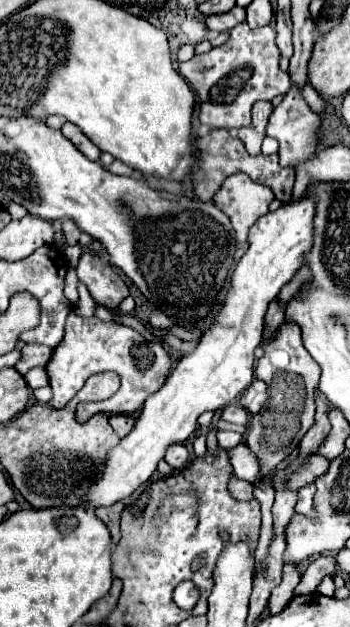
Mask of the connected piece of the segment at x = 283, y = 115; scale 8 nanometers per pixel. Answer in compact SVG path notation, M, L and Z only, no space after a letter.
M291 87L285 95L285 99L273 109L267 125L267 135L279 141L279 163L281 167L295 165L299 161L305 161L313 155L317 149L317 129L321 125L321 119L317 113L311 111L311 107L305 103L305 99L299 95L295 87Z

